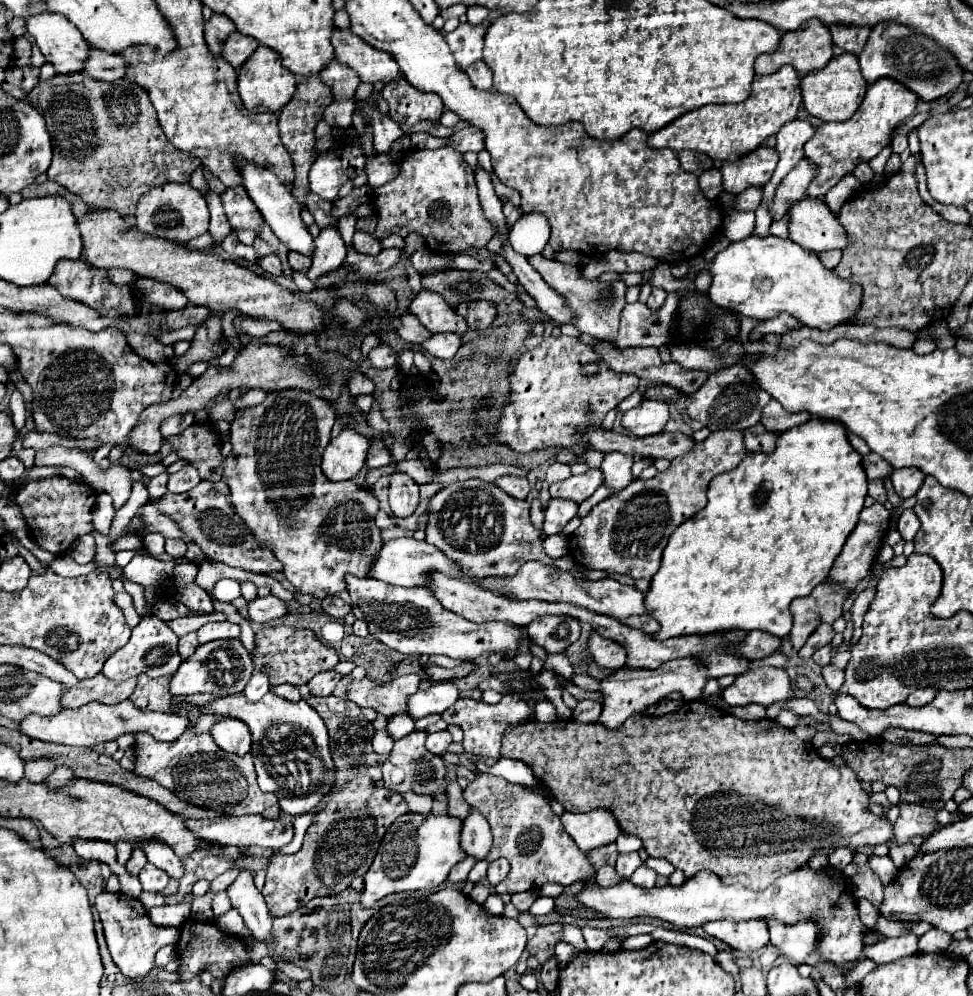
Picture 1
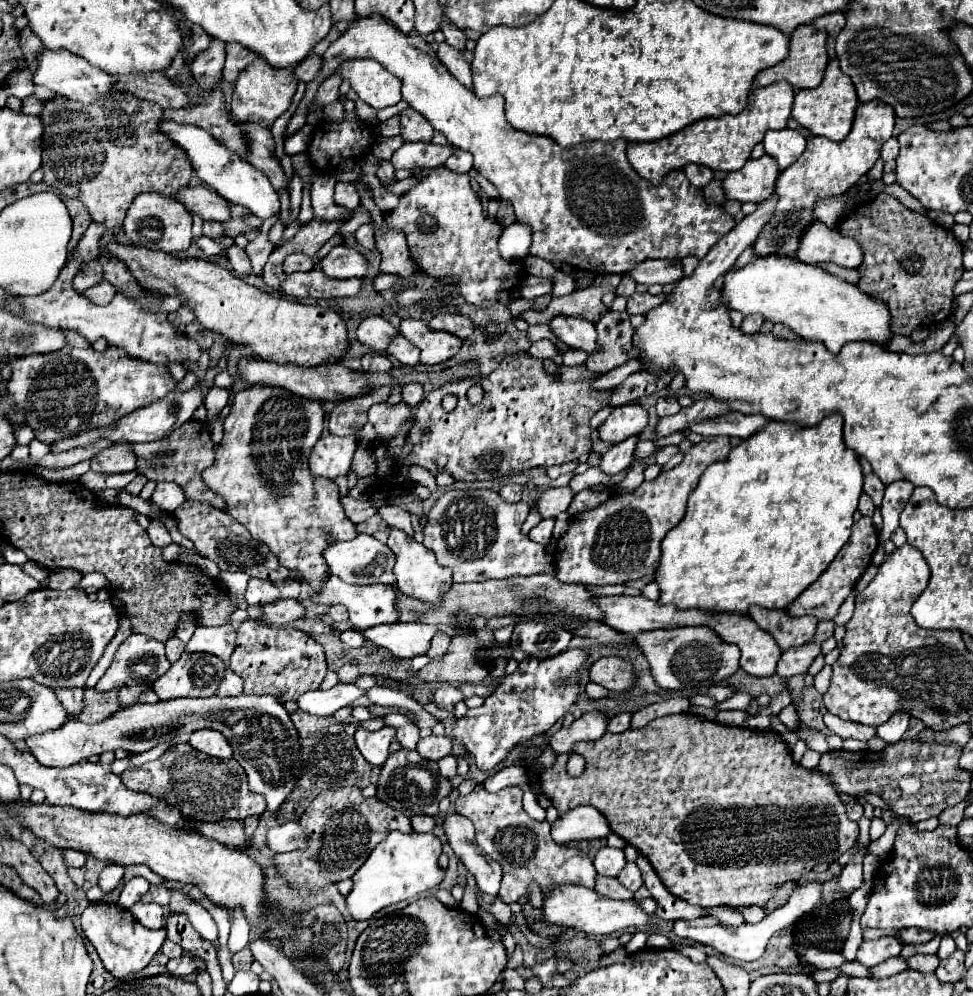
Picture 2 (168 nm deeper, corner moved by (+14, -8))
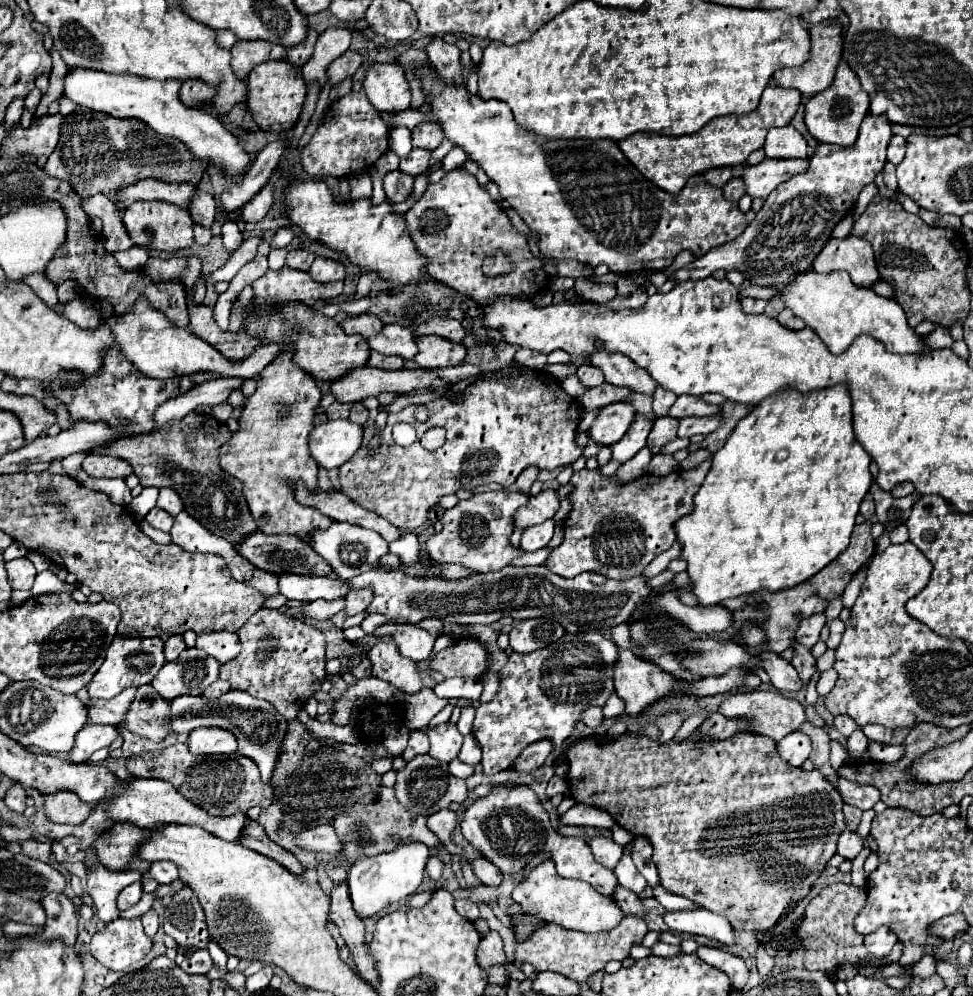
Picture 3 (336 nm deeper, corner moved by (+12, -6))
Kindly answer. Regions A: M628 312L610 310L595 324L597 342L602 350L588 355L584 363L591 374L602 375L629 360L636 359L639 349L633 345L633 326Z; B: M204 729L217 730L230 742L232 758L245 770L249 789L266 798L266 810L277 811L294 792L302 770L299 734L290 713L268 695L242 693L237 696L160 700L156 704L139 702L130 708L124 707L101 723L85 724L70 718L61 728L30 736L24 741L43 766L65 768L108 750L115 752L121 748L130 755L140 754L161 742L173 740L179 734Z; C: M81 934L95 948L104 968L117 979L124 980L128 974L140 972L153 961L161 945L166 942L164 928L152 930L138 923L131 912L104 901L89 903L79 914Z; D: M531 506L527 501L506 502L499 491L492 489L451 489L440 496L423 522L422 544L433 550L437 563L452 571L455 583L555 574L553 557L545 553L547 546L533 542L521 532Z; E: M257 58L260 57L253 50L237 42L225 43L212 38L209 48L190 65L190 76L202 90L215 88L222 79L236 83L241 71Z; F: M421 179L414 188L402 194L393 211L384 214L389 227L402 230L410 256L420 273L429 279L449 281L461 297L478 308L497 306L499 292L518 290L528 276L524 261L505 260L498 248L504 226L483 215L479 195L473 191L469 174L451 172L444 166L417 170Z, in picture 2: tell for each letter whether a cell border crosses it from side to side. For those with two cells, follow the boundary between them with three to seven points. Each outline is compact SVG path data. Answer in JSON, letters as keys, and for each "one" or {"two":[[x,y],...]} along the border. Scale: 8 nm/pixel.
{"A":"one","B":"one","C":"one","D":"one","E":{"two":[[226,43],[225,60],[221,72],[222,78]]},"F":"one"}

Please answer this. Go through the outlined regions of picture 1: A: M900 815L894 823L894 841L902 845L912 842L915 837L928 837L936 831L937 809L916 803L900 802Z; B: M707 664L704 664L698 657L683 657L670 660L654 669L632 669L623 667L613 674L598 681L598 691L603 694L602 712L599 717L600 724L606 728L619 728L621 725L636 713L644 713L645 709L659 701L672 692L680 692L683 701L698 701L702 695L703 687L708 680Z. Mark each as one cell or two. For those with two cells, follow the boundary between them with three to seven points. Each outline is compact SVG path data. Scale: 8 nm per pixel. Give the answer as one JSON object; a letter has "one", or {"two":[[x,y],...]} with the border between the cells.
{"A":"one","B":"one"}

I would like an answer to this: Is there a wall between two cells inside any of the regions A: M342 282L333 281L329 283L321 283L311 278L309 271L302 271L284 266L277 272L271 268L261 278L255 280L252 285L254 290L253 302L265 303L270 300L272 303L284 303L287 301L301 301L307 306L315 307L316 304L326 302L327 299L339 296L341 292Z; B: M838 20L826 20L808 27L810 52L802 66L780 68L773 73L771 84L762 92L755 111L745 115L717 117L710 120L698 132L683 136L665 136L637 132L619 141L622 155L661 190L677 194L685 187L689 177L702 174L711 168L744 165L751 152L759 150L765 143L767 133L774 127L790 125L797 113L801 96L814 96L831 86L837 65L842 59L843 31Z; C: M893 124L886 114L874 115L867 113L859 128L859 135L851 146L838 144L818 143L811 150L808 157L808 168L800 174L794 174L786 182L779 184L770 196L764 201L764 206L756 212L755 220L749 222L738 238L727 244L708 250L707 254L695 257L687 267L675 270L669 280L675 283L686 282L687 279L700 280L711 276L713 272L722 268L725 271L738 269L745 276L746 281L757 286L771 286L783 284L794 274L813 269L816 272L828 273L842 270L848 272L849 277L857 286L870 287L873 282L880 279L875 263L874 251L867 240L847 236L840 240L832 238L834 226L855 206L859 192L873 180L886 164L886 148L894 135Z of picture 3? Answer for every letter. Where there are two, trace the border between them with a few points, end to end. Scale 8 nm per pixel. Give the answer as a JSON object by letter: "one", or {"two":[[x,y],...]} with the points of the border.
{"A":"one","B":{"two":[[771,84],[776,84],[780,87],[793,87],[802,94]]},"C":{"two":[[830,237],[823,243],[821,249],[812,259],[812,268]]}}

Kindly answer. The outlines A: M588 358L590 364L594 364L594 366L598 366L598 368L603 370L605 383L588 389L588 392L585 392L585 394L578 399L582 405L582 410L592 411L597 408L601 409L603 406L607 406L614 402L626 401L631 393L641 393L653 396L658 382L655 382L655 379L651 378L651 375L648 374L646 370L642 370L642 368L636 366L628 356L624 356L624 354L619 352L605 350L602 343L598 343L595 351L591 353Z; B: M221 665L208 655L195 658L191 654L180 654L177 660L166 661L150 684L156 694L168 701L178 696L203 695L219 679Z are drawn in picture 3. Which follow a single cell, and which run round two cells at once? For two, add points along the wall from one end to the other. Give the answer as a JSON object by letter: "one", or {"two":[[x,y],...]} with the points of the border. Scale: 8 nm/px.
{"A":{"two":[[605,382],[626,386],[632,392]]},"B":"one"}

